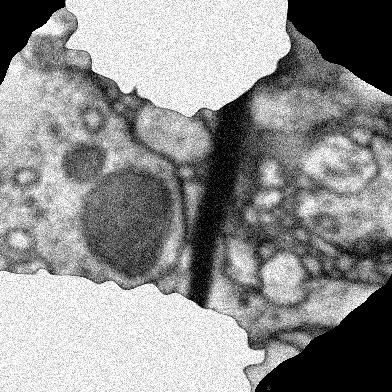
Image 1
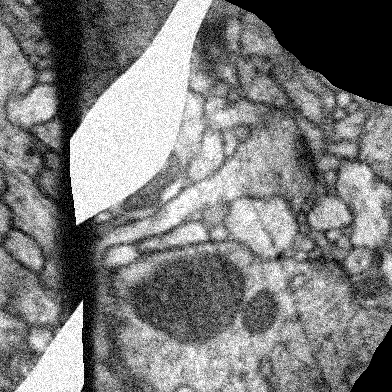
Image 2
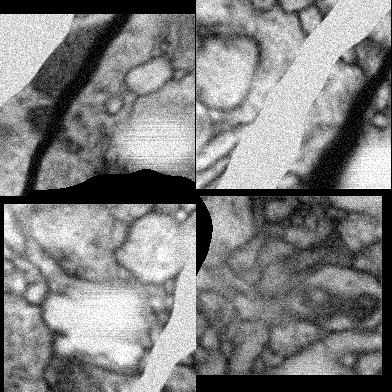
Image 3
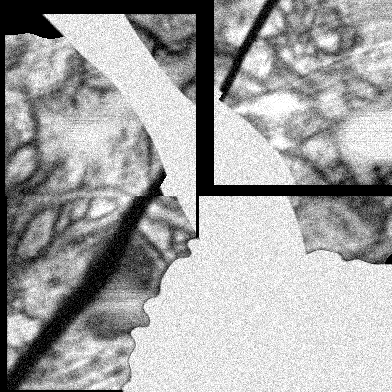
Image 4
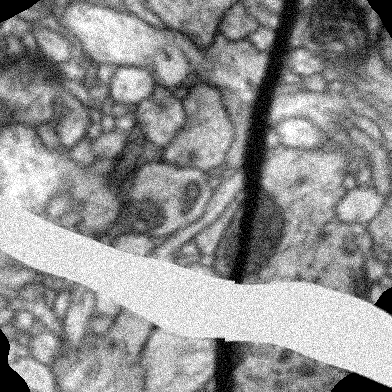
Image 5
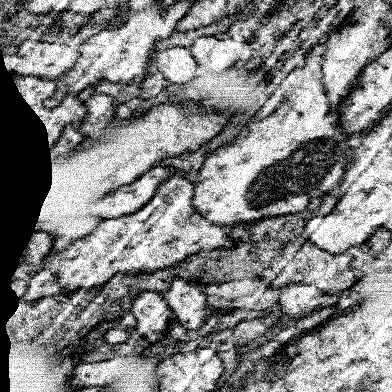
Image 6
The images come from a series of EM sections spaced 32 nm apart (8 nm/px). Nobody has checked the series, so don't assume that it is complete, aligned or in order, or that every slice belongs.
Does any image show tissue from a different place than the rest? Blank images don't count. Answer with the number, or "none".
6

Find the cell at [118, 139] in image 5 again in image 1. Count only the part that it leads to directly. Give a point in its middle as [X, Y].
[263, 198]

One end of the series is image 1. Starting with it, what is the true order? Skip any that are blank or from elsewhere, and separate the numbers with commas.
1, 2, 3, 4, 5

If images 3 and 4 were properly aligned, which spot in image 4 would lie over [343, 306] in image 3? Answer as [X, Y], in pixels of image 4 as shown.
[277, 127]

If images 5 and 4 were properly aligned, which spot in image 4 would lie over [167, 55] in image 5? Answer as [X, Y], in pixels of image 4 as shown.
[241, 19]

